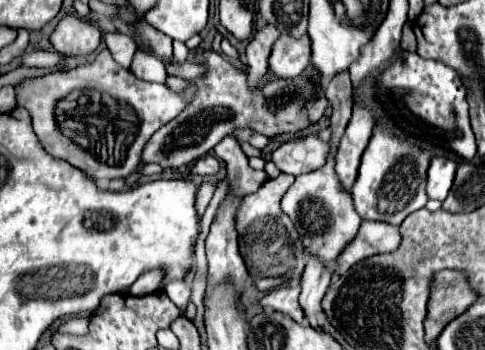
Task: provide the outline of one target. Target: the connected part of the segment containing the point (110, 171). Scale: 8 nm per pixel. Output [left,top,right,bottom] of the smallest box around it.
[16,49,194,179]

